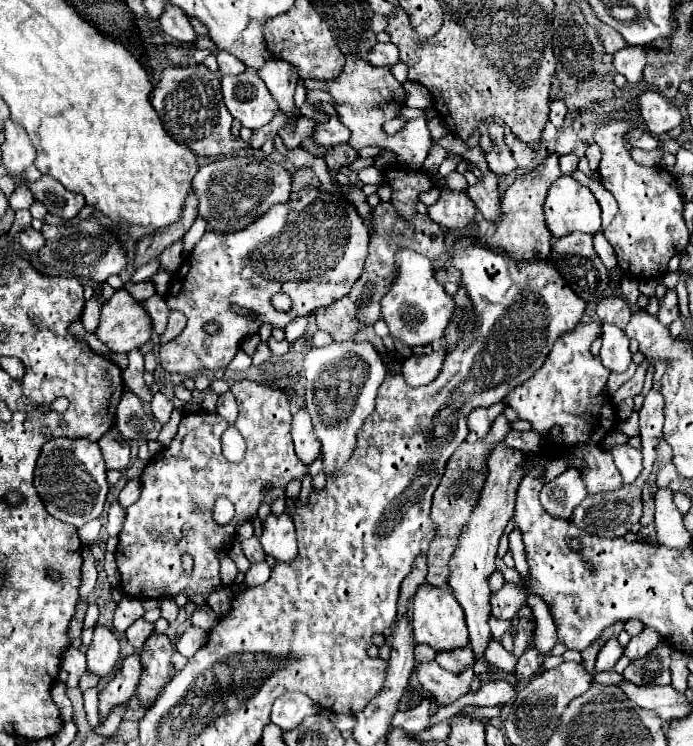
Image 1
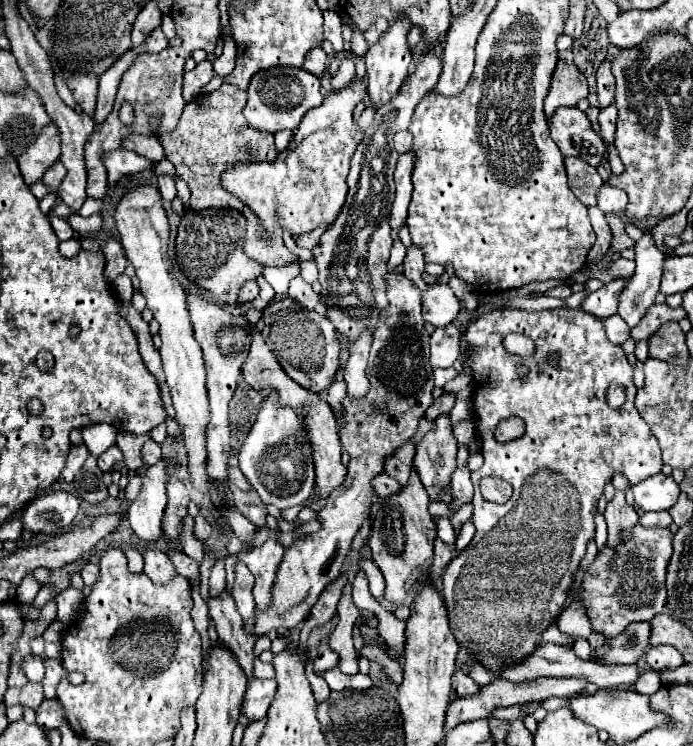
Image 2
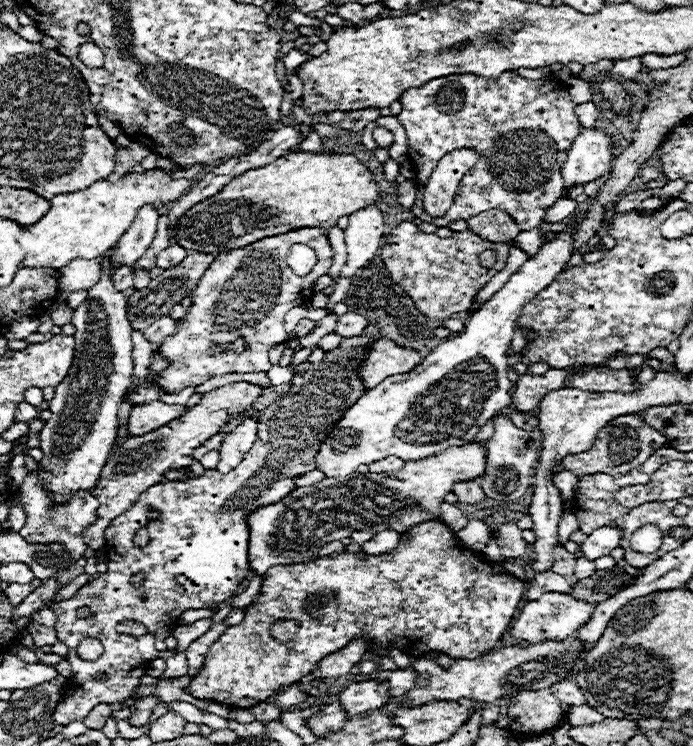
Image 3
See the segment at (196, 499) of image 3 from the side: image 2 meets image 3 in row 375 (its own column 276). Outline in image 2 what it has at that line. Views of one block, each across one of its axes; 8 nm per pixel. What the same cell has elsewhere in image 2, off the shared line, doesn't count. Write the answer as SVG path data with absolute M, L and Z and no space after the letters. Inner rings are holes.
M276 296L264 310L264 322L266 326L262 334L284 372L306 390L324 394L332 386L334 376L340 368L338 336L328 318L320 316L314 310L306 310L302 306L292 304L288 296Z

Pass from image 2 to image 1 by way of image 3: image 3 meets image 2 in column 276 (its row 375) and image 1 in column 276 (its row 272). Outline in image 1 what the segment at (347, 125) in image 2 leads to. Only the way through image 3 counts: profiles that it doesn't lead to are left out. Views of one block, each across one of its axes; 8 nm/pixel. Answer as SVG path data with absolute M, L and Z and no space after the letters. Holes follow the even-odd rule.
M306 186L306 188L302 188L302 190L300 190L300 200L290 198L286 204L276 204L276 206L272 206L272 208L268 210L268 214L262 214L262 216L256 218L252 224L248 224L248 228L244 228L244 230L238 230L238 232L232 232L232 234L206 232L206 234L202 236L202 240L194 246L192 254L190 254L190 256L182 262L182 266L172 274L174 280L172 280L172 286L170 286L170 292L168 292L168 308L170 308L170 310L184 312L186 318L188 318L188 324L186 324L184 332L182 332L178 338L174 338L174 340L168 342L168 344L162 344L162 348L160 348L160 364L162 364L162 368L164 368L166 372L170 372L170 374L182 374L182 376L196 376L198 372L202 372L202 368L208 368L208 370L226 368L226 366L230 364L230 360L236 356L236 352L238 352L238 348L240 348L240 342L242 342L246 336L250 336L250 334L258 334L258 330L260 330L260 326L262 326L264 322L274 324L276 328L286 328L286 324L288 324L290 320L294 320L296 316L308 316L310 312L314 312L314 310L318 310L318 308L330 306L330 304L336 302L338 298L346 296L346 294L350 292L352 284L360 278L362 268L364 268L364 260L366 260L366 254L368 254L368 250L366 250L368 240L370 240L370 230L368 230L368 226L364 224L362 216L356 212L356 206L354 206L344 194L320 190L320 188L316 188L316 186ZM278 292L284 292L284 294L290 296L290 300L292 300L290 312L278 312L278 310L272 306L272 296L278 294ZM232 306L242 306L242 308L248 310L250 314L238 314L238 312L232 310ZM208 322L218 324L218 330L216 330L214 334L206 334L206 332L204 332L204 326L206 326Z

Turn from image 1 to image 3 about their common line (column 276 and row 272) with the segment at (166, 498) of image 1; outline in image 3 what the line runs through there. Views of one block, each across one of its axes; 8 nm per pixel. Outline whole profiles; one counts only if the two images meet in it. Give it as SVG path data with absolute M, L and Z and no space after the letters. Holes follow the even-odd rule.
M402 222L392 230L384 240L380 256L392 280L400 284L408 296L414 300L414 306L428 318L448 320L450 314L466 312L472 304L472 298L486 282L504 268L508 258L508 244L498 244L498 262L488 270L480 266L478 256L484 250L494 250L492 242L482 240L470 230L454 232L450 238L440 238L436 234L426 234L414 222ZM460 250L460 252L458 252Z

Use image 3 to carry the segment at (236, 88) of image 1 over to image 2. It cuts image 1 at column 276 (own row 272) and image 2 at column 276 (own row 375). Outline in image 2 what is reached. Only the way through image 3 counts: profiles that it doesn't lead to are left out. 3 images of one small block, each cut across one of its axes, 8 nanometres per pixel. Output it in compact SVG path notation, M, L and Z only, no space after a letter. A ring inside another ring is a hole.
M276 68L276 70L262 70L260 74L252 76L248 86L248 104L244 108L246 120L256 130L266 130L274 134L278 130L296 130L304 114L322 104L320 94L320 80L308 74L304 68Z

